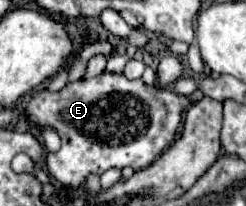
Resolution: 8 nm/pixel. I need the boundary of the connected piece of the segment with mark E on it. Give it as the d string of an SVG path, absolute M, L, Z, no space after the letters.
M101 72L95 78L69 82L63 90L55 94L41 88L23 108L23 116L39 130L51 126L59 134L61 148L59 152L47 152L45 168L51 178L73 188L79 188L89 172L101 176L109 168L125 166L131 166L133 170L143 170L161 156L161 150L165 150L169 142L175 140L173 130L165 130L165 108L161 102L157 102L157 98L153 98L153 90L149 90L143 80L127 80L123 74L115 72Z

